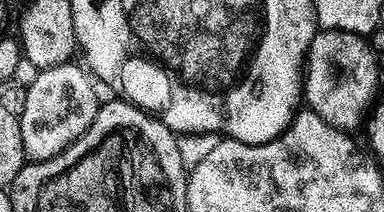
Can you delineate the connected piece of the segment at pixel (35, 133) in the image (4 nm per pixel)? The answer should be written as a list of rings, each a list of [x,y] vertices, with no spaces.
[[[59,64],[53,68],[41,68],[35,73],[36,77],[24,96],[24,105],[18,108],[22,146],[29,161],[54,158],[75,142],[90,126],[90,122],[94,122],[94,114],[101,104],[94,98],[89,73],[77,64]]]

